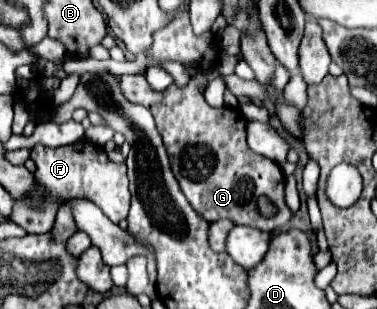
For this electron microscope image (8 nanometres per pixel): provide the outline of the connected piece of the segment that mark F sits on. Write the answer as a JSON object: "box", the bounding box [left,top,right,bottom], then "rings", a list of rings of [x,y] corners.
{"box":[30,142,130,224],"rings":[[[76,142],[60,148],[34,146],[30,158],[36,162],[36,180],[42,182],[50,198],[86,198],[92,200],[114,224],[128,216],[130,208],[130,192],[126,178],[126,164],[116,164],[108,158],[104,148],[92,142]]]}

